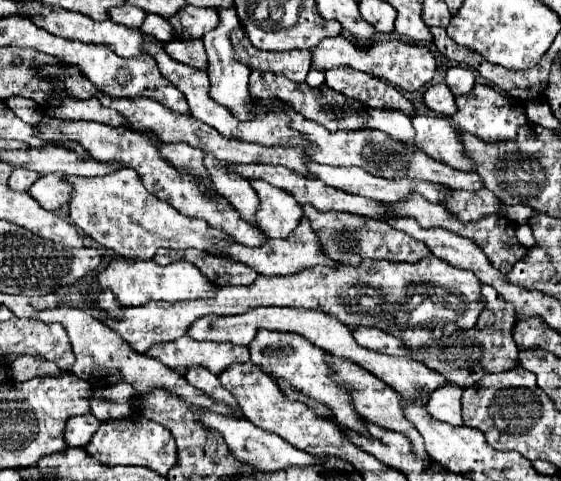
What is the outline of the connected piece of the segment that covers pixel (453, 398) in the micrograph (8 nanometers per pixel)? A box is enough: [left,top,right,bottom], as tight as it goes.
[426,383,464,427]

